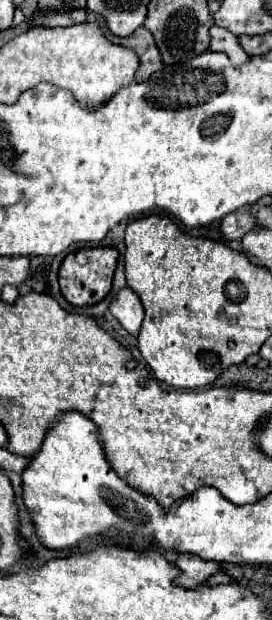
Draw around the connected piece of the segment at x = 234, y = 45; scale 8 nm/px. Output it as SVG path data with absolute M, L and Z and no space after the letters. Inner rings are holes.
M211 27L211 51L223 51L229 55L229 59L233 63L245 63L249 61L249 55L243 53L241 45L239 45L239 39L233 37L231 31L223 29L223 27Z

